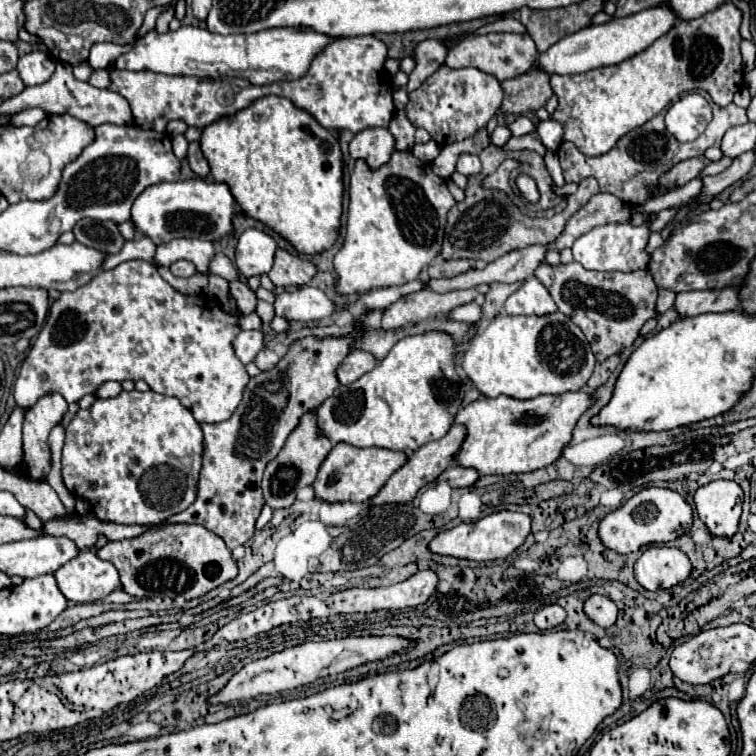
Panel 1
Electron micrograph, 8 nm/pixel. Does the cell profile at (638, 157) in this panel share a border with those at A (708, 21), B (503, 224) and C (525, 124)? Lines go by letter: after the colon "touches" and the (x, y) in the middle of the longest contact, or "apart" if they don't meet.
A: touches (613, 145)
B: touches (592, 177)
C: apart

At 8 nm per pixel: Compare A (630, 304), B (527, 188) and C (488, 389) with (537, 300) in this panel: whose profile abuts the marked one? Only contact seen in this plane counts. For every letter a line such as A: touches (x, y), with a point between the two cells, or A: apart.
A: touches (547, 290)
B: apart
C: touches (533, 314)

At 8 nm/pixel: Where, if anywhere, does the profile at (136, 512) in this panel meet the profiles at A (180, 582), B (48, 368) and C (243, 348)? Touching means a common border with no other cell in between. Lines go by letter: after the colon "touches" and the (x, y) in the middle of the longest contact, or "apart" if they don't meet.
A: touches (157, 524)
B: touches (180, 403)
C: apart

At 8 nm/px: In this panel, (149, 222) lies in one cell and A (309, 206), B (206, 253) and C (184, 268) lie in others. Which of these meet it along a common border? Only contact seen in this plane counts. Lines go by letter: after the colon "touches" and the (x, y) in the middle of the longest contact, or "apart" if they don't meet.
A: touches (229, 190)
B: touches (188, 237)
C: apart

